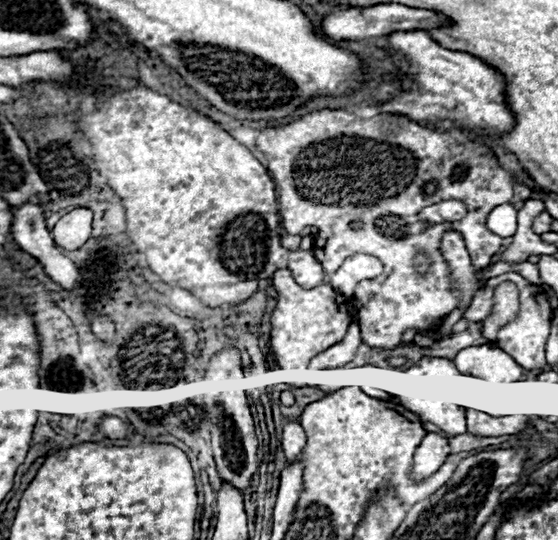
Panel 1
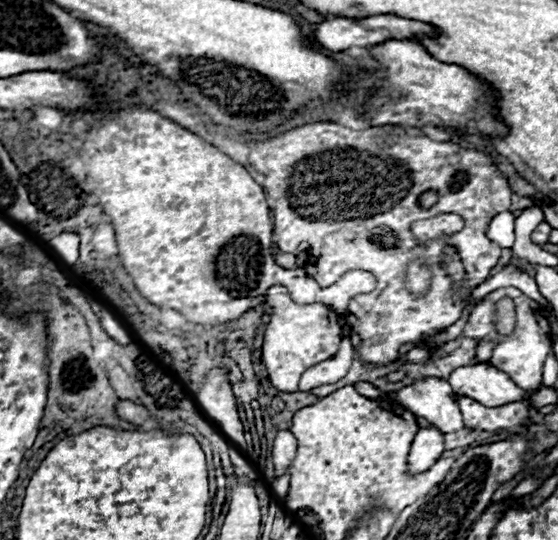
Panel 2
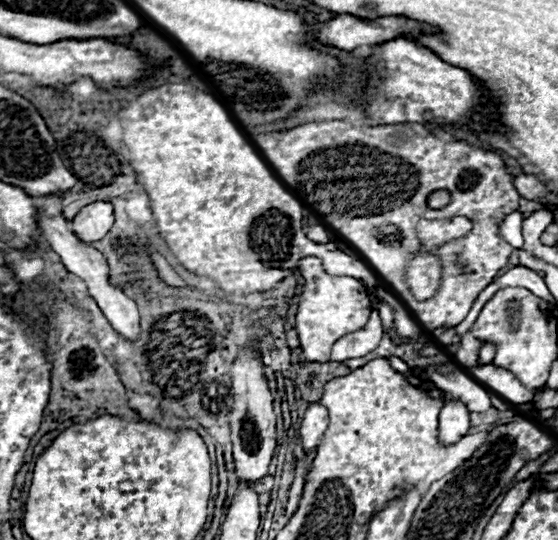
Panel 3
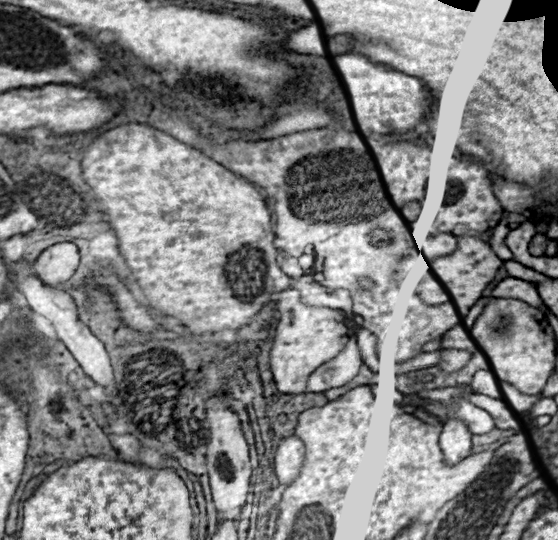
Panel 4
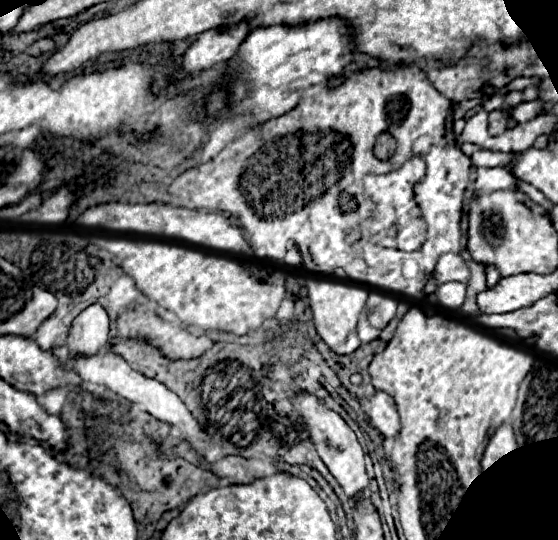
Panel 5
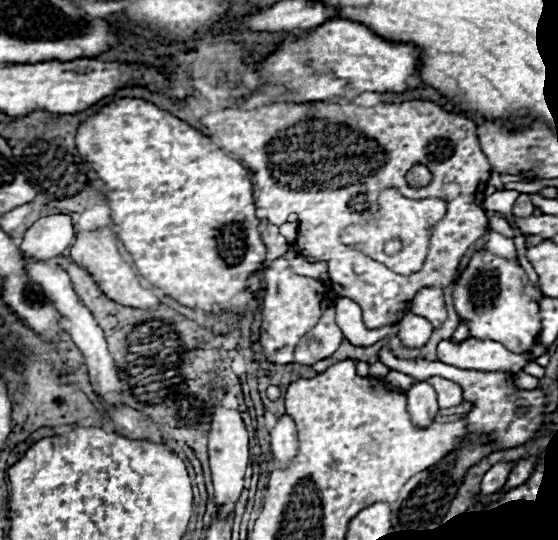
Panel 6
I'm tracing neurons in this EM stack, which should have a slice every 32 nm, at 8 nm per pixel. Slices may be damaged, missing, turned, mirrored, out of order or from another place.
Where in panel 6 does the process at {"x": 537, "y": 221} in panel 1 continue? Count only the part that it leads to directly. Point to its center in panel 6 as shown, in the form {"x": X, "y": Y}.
{"x": 524, "y": 209}

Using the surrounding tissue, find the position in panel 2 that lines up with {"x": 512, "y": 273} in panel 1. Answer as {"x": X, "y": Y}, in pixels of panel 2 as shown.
{"x": 508, "y": 287}

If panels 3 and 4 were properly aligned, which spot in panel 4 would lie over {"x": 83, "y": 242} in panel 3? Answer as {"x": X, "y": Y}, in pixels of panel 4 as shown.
{"x": 48, "y": 283}

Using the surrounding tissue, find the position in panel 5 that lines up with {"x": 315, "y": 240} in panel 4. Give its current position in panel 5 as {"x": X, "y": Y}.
{"x": 291, "y": 234}

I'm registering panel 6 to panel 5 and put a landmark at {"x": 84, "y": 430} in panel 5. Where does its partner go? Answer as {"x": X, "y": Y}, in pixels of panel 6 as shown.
{"x": 4, "y": 319}

